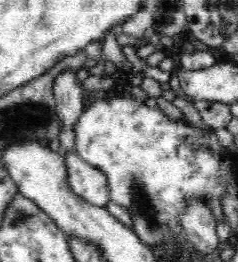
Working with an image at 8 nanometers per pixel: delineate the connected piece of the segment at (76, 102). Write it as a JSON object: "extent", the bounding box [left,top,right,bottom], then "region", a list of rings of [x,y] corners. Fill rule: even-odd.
{"extent":[52,70,85,153],"region":[[[75,70],[65,71],[57,76],[52,92],[62,124],[62,131],[57,138],[61,144],[60,150],[62,153],[69,153],[75,151],[74,126],[83,114],[85,102],[83,102],[84,88]]]}

